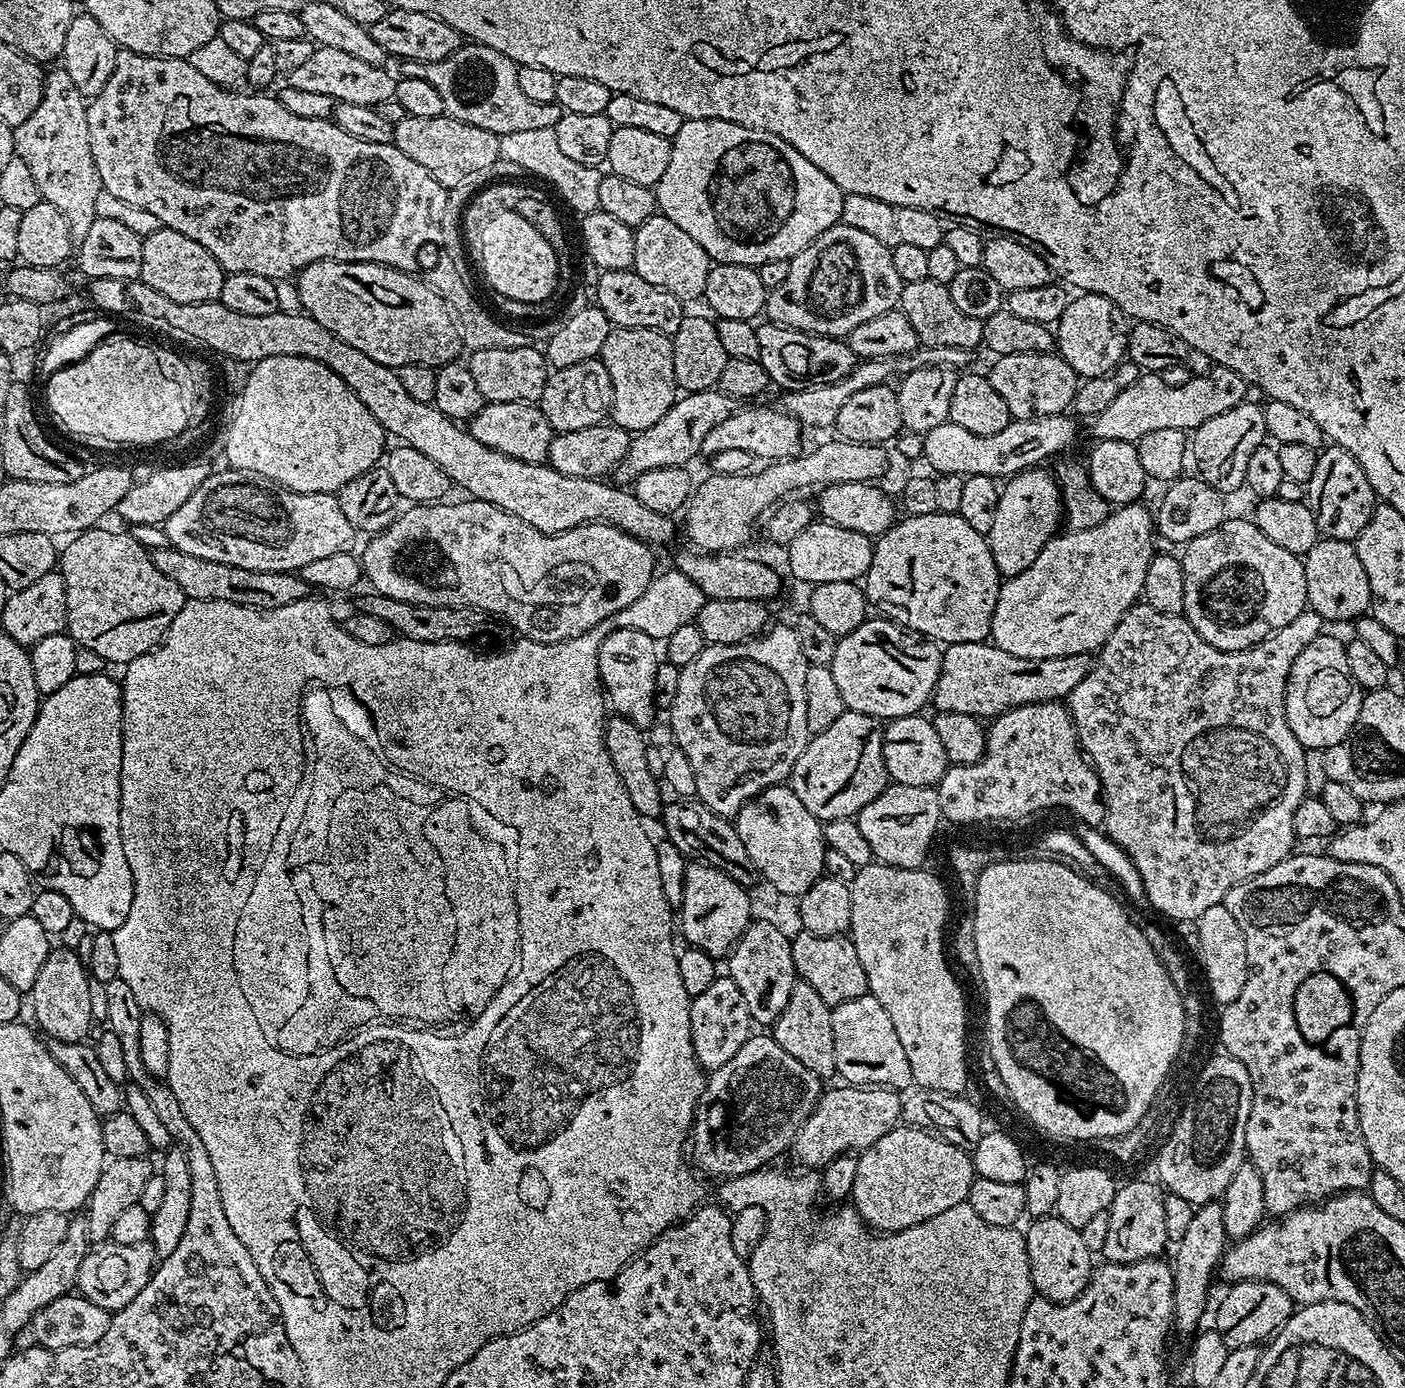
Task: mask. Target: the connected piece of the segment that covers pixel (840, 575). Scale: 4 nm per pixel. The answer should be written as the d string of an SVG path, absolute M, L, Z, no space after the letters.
M813 522L798 534L786 546L788 552L788 568L796 580L801 580L807 586L825 584L826 582L850 582L859 581L868 575L868 568L872 565L872 549L874 547L873 537L866 534L858 534L858 530L846 530L842 526L834 526L827 522Z

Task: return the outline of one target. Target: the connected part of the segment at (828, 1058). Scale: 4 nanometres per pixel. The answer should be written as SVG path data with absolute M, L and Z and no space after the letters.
M797 982L790 994L790 1002L786 1002L786 1010L782 1010L775 1024L771 1025L770 1035L782 1050L786 1050L786 1054L798 1058L798 1062L816 1076L827 1078L835 1073L832 1008L822 1002L822 997L810 985Z

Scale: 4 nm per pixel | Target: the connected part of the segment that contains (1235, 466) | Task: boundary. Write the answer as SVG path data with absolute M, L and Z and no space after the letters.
M1245 402L1234 406L1234 410L1226 410L1226 414L1218 414L1202 426L1194 429L1190 436L1190 456L1196 459L1195 471L1201 480L1205 480L1214 490L1229 494L1235 488L1245 487L1246 466L1250 462L1250 454L1265 443L1268 431L1263 407L1258 403Z

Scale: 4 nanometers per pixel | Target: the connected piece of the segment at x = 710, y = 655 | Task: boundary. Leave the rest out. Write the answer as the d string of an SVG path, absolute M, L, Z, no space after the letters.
M773 623L763 634L742 642L741 644L710 644L704 647L702 654L694 658L685 668L680 669L678 678L678 694L674 694L670 711L672 711L672 736L675 747L682 749L686 758L690 758L690 779L696 783L695 795L714 814L736 817L742 810L747 800L752 800L758 794L762 794L775 784L784 784L791 777L794 770L794 762L806 750L810 739L810 733L806 726L806 670L808 663L802 658L802 649L798 647L798 638L794 638L794 630L787 623Z

